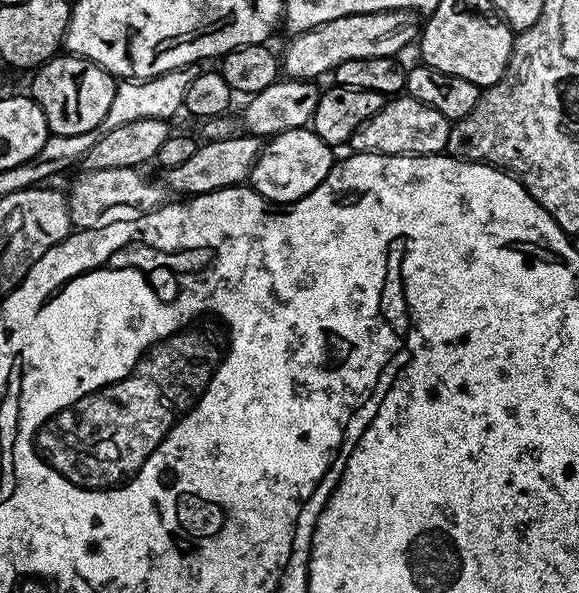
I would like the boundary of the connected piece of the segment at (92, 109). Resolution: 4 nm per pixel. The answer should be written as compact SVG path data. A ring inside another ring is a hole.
M57 54L35 69L30 95L46 114L48 131L54 136L86 134L99 128L110 102L114 102L117 77L89 60L71 54Z

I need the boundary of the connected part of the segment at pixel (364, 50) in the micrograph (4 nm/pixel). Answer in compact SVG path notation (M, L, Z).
M411 10L367 12L334 18L309 32L291 37L293 40L284 56L282 52L282 72L285 77L293 80L315 81L320 78L316 76L324 76L327 72L329 75L342 62L350 62L350 58L396 56L411 40L413 43L419 37L420 29L417 13Z

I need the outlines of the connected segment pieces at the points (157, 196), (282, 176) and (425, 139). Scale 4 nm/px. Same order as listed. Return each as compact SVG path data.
M134 168L80 172L77 180L66 188L72 228L98 230L102 226L111 226L113 222L134 222L159 208L166 200L165 189L159 183L156 185L154 181L147 180L142 173Z
M311 127L286 130L271 137L261 147L260 157L254 162L250 187L262 198L274 204L293 204L303 196L309 196L330 174L334 163L333 149Z
M407 94L389 99L357 132L352 135L352 152L377 152L387 156L434 156L448 147L452 124L426 102L418 102Z

